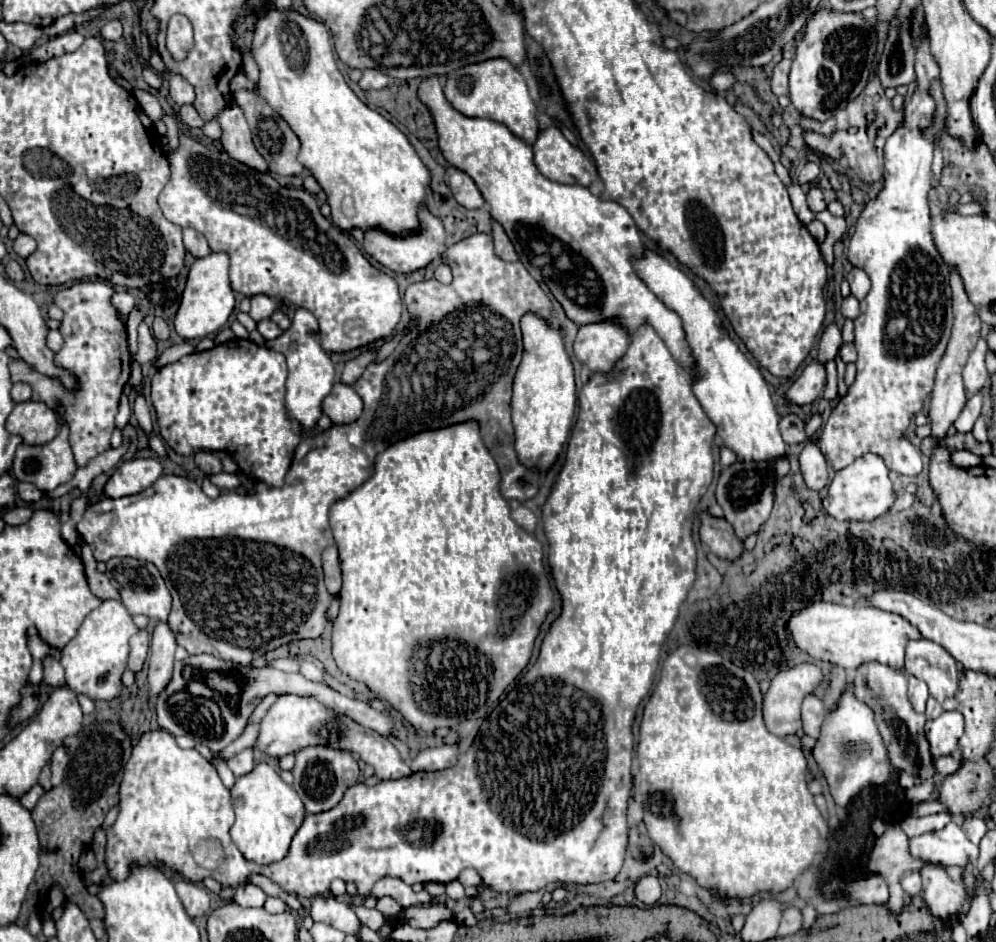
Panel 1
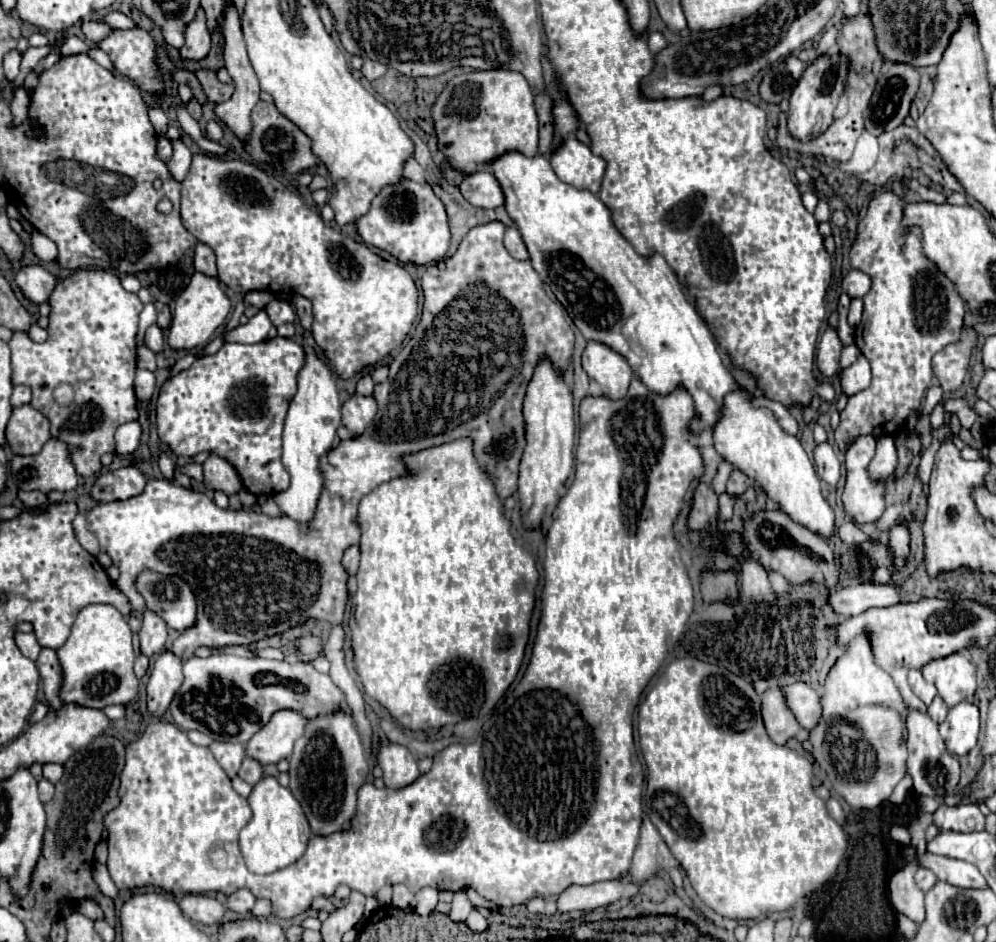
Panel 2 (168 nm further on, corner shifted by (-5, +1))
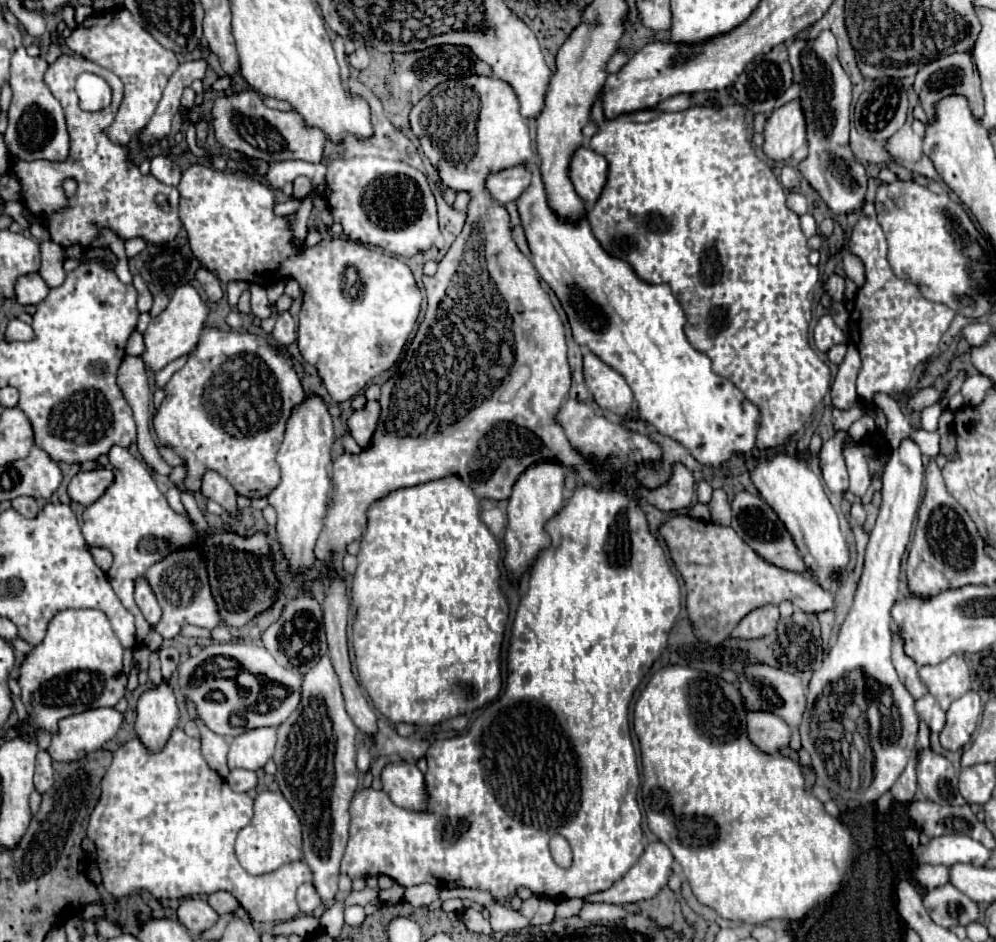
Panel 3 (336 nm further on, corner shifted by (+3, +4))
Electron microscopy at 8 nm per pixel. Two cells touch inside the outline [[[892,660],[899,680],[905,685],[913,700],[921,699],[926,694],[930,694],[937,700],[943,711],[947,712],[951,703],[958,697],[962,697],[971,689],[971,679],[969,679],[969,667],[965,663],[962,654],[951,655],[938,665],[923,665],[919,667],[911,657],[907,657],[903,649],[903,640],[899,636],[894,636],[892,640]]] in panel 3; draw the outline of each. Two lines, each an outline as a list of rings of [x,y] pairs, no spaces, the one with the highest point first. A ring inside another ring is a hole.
[[[894,636],[892,640],[892,660],[899,680],[905,685],[913,700],[921,699],[928,694],[927,686],[919,678],[918,665],[911,657],[907,657],[903,649],[903,640]]]
[[[962,654],[951,655],[938,665],[918,666],[918,674],[928,694],[937,700],[943,711],[947,712],[951,703],[971,689],[969,667]]]

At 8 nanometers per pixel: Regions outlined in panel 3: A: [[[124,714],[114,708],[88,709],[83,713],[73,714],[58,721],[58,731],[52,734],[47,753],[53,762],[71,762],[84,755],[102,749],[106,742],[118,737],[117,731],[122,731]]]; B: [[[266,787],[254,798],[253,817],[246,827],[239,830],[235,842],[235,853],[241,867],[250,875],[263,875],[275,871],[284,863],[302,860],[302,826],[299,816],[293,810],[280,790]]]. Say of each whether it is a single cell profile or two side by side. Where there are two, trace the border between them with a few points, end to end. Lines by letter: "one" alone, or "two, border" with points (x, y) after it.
A: one
B: one

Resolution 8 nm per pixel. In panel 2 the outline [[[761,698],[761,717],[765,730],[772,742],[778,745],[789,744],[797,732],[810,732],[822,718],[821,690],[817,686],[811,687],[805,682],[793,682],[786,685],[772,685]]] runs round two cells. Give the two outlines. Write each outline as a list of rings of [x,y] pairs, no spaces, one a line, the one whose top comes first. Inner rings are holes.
[[[805,682],[782,685],[785,702],[803,732],[810,732],[822,718],[821,690]]]
[[[772,685],[764,694],[761,693],[760,698],[761,717],[772,742],[786,745],[790,742],[787,740],[793,738],[797,732],[801,734],[797,719],[785,702],[782,685]]]

